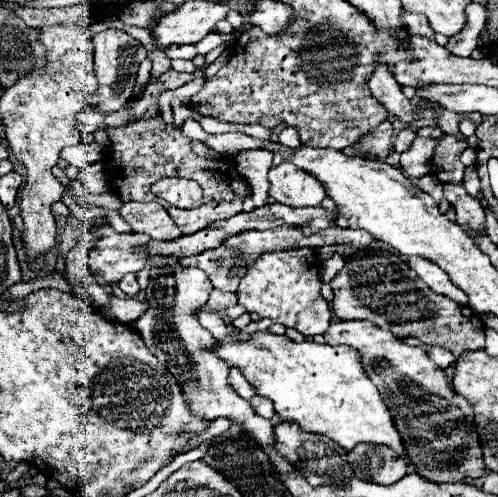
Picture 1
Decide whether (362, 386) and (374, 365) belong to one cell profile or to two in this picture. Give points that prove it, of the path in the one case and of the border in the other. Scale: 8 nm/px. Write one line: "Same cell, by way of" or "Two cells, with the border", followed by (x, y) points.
Two cells, with the border (326, 343), (329, 346), (352, 346), (359, 352), (362, 358), (361, 366), (377, 387), (385, 406), (389, 409), (394, 427), (397, 429)

